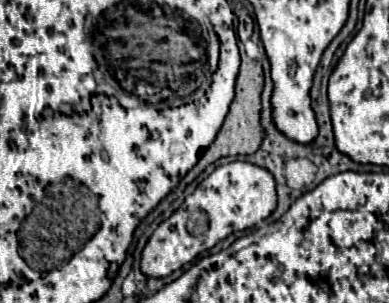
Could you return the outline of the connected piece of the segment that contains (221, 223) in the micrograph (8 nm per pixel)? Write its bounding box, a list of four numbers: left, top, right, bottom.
[142,161,276,277]

